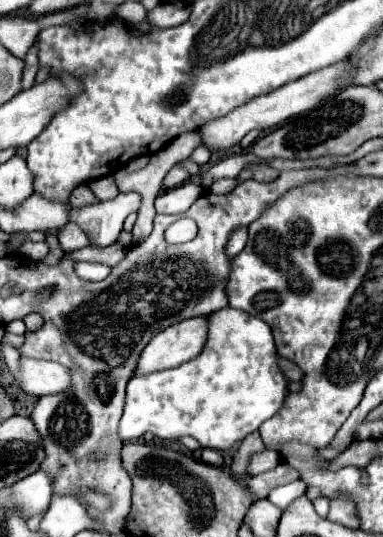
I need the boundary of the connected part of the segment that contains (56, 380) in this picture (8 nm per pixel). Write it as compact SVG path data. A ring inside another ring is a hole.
M20 356L20 368L16 380L26 394L46 396L66 390L70 386L70 372L58 362Z

